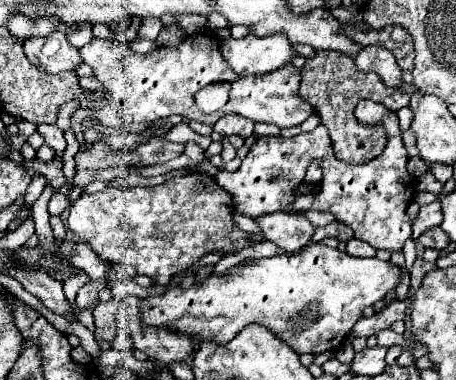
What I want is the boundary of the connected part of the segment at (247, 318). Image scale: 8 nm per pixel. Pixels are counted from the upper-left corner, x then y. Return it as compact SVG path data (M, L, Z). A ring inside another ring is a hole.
M313 243L293 255L275 255L255 259L249 265L235 265L225 275L209 275L201 285L193 285L191 289L177 287L165 295L147 297L141 301L141 311L145 325L165 325L169 329L189 333L191 337L199 337L201 341L213 339L217 343L231 341L249 323L263 323L283 341L287 341L299 355L315 355L338 349L345 342L351 327L363 315L363 309L383 301L391 291L395 291L401 283L401 275L403 269L391 261L381 261L377 257L349 257L339 249Z

